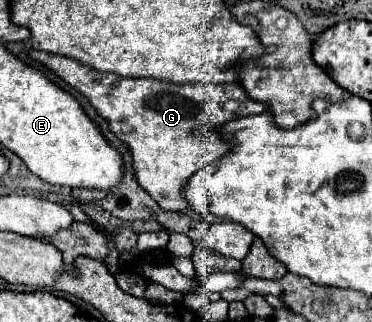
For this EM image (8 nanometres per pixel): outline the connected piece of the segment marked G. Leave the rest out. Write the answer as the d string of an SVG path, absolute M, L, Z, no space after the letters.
M27 47L27 55L41 61L45 67L55 71L65 83L83 93L93 109L107 119L109 129L119 137L133 155L133 169L137 183L167 211L183 211L187 203L181 195L181 187L187 183L189 175L205 167L207 163L219 159L229 145L219 133L193 135L193 129L205 123L223 125L237 117L257 115L267 111L259 101L245 95L243 87L237 83L165 83L157 79L143 77L121 77L115 73L93 71L91 67L79 63L71 57L61 57L45 51Z

